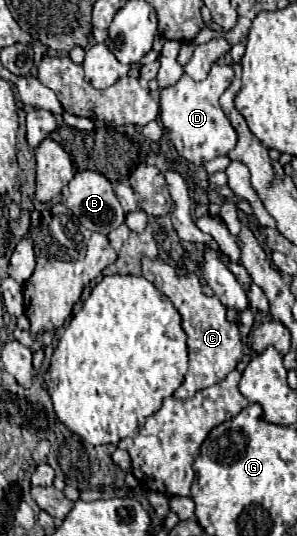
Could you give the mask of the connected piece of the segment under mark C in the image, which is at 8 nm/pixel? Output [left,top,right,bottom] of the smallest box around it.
[141,258,243,398]

